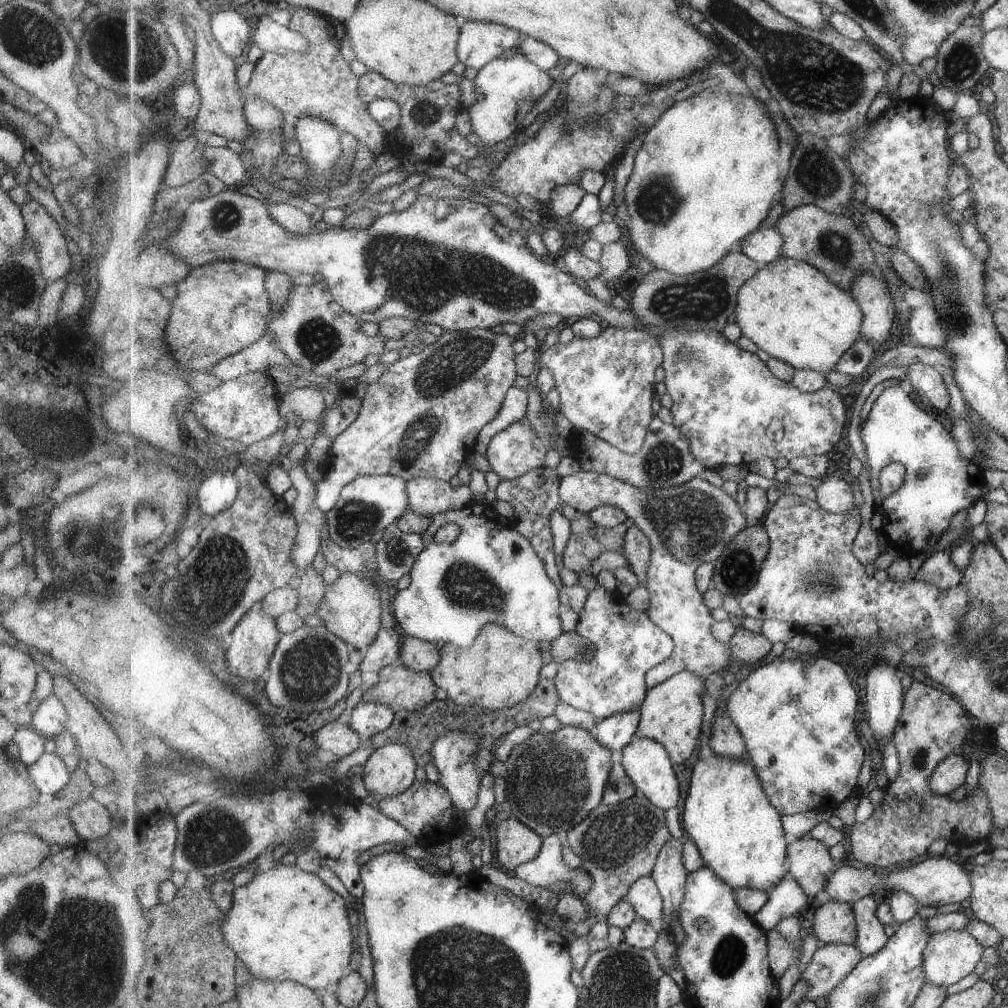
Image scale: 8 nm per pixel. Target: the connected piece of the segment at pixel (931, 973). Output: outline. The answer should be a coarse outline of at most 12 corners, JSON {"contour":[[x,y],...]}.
{"contour":[[933,932],[923,960],[926,984],[957,984],[985,946],[971,932]]}

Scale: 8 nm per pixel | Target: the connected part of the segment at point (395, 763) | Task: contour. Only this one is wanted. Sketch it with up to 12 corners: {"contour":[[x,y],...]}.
{"contour":[[388,743],[364,764],[375,800],[415,784],[418,760],[405,744]]}

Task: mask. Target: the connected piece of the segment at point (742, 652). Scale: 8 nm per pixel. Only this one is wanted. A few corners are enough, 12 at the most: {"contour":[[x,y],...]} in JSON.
{"contour":[[738,625],[729,642],[734,659],[757,664],[771,654],[771,640]]}

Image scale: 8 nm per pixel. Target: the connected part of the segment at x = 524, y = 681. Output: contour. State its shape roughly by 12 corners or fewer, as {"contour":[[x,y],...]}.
{"contour":[[487,624],[471,648],[405,636],[400,663],[457,706],[533,695],[539,642]]}

